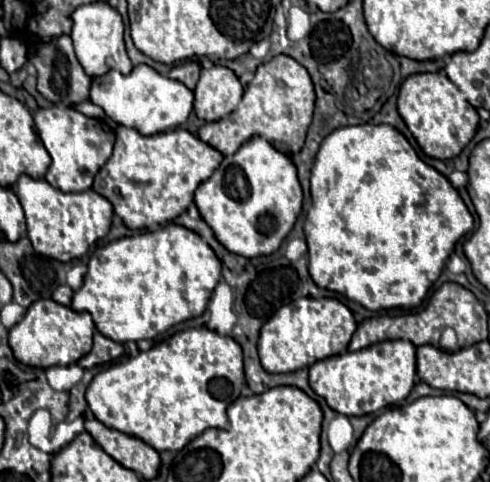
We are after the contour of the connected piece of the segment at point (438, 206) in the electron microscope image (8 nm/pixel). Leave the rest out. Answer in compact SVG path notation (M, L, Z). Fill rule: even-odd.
M388 124L346 126L326 136L312 166L310 194L312 206L306 214L304 236L314 284L344 294L374 312L420 306L456 242L474 226L472 214L448 178L422 162L410 142Z

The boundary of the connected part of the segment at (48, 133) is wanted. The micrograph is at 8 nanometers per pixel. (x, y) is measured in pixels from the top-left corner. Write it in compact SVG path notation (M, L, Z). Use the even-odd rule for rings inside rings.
M50 106L42 108L34 114L34 124L40 140L44 142L52 164L46 172L46 182L62 192L84 192L92 186L92 180L110 158L114 146L114 130L96 118L88 118L78 110L66 106Z

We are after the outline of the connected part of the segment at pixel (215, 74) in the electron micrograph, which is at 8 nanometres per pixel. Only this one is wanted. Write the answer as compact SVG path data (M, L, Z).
M212 66L210 70L202 70L198 86L194 88L194 112L204 122L216 122L228 116L230 112L234 112L234 108L242 100L242 94L244 94L244 86L240 84L240 80L230 68Z

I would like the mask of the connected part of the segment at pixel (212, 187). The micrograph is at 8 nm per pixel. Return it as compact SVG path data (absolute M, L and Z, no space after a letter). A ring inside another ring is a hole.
M254 138L242 144L234 156L226 156L212 178L198 186L194 204L228 252L258 258L276 252L292 230L302 210L302 186L290 158L266 140Z

